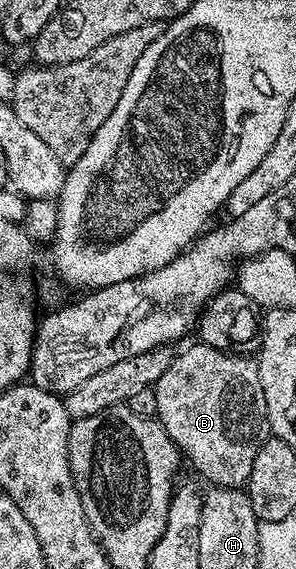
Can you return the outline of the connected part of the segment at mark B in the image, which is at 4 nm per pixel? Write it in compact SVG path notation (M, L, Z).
M204 344L189 346L185 351L174 353L171 364L163 376L159 376L156 386L152 387L153 402L157 405L156 421L161 423L161 427L171 436L171 440L177 445L178 451L184 456L187 462L191 462L195 469L206 478L209 486L226 486L232 490L244 487L251 476L251 464L255 464L255 456L259 456L259 448L265 442L270 433L269 413L267 412L267 400L263 396L263 384L259 380L259 368L257 367L257 358L246 356L244 354L229 354L225 350L216 350Z

